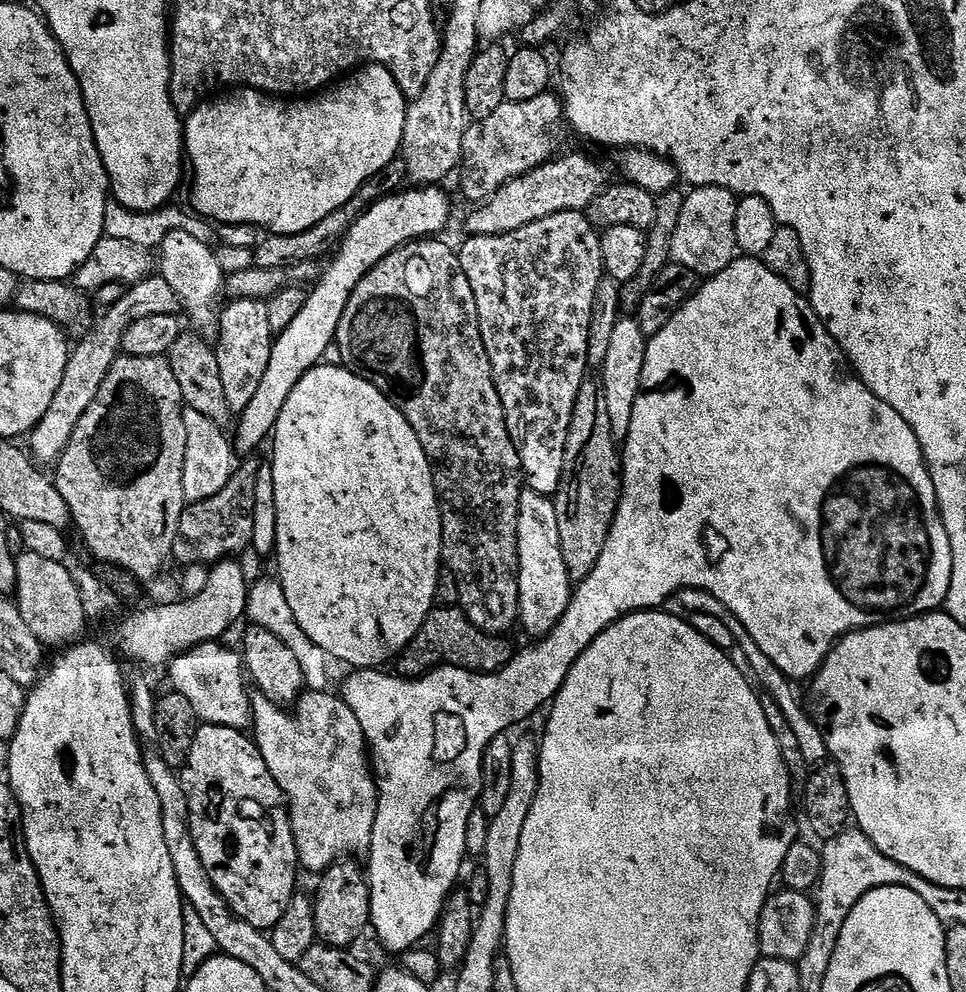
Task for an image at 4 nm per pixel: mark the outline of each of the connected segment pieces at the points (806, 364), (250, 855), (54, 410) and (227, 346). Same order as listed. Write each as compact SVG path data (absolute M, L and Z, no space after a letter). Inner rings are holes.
M737 258L732 264L726 266L721 273L716 276L709 276L697 287L697 290L691 298L674 314L674 318L670 318L670 322L666 322L666 326L662 326L662 330L658 330L658 334L654 334L648 341L647 347L644 350L646 354L646 362L642 366L642 382L640 383L640 393L636 396L634 402L634 414L630 418L630 426L626 429L625 440L622 440L622 483L620 486L620 505L616 511L616 520L612 523L610 534L606 538L606 546L602 546L602 554L598 554L598 562L594 562L594 570L590 570L590 574L584 580L579 581L575 585L572 601L566 606L566 614L562 614L562 618L554 626L554 630L549 632L539 642L532 642L529 648L524 648L515 653L512 659L509 660L505 668L499 672L468 672L464 668L453 668L451 666L441 666L419 678L397 678L395 675L387 676L384 670L374 668L365 668L356 670L351 673L352 677L344 684L344 692L342 691L342 699L350 706L350 710L354 710L354 715L358 717L358 722L362 722L362 734L364 741L370 749L370 764L374 769L376 778L376 797L378 798L378 810L374 818L374 830L372 831L372 839L370 841L370 849L372 853L368 856L368 864L366 863L366 875L368 885L371 888L371 927L376 928L376 932L380 935L380 940L392 952L403 954L409 949L415 949L420 939L435 929L440 922L440 915L444 909L445 900L451 895L453 889L457 887L456 879L460 876L460 867L464 864L464 851L468 848L468 819L472 816L472 811L476 808L476 803L480 800L480 795L484 792L484 751L492 744L492 739L495 736L500 736L507 730L511 724L516 724L519 720L527 718L531 712L536 712L540 707L551 705L557 694L560 693L560 688L566 682L566 678L570 674L570 670L574 666L574 662L578 662L578 658L586 651L593 640L597 640L599 636L616 621L624 619L626 616L631 616L634 612L642 612L645 610L656 610L664 604L668 599L670 601L680 593L683 588L697 588L703 592L709 592L714 598L718 598L718 602L722 602L722 606L726 606L726 610L730 610L734 614L734 618L738 618L738 622L742 622L742 626L750 634L750 638L754 638L754 642L760 647L762 654L766 655L770 662L784 672L788 679L792 682L797 680L807 681L809 678L815 677L820 671L820 665L824 663L826 657L831 653L834 645L841 638L848 635L849 632L857 628L870 628L874 624L881 623L882 617L888 618L899 608L904 608L907 604L912 604L920 596L920 591L924 588L924 583L928 580L928 571L932 568L932 532L937 532L936 540L940 546L947 545L948 538L941 530L940 510L936 505L936 496L934 494L934 482L928 474L928 468L924 465L924 456L918 446L918 440L914 438L914 432L908 429L906 420L900 417L898 412L886 406L886 402L882 402L879 398L867 388L860 380L860 377L855 372L846 367L844 353L840 351L840 347L834 342L834 338L826 330L826 326L818 318L818 314L812 309L811 303L805 297L798 295L787 285L787 283L778 276L772 273L760 258Z
M201 723L195 729L192 745L190 746L190 754L188 761L184 763L182 769L182 779L184 789L188 792L188 802L190 808L190 830L194 838L194 846L198 848L198 858L202 858L202 866L206 868L206 874L210 874L210 882L214 882L214 886L218 890L218 894L222 894L222 898L228 903L228 909L232 911L233 916L242 918L246 922L250 922L250 926L261 930L271 930L276 923L286 913L286 908L290 906L293 896L297 895L296 888L296 872L298 873L298 861L295 851L279 848L276 845L276 835L279 834L280 819L283 821L286 816L286 801L284 792L278 786L278 782L274 778L274 774L270 774L270 770L266 770L266 762L262 758L262 754L257 750L255 743L251 739L248 740L243 731L238 728L227 728L226 726L218 726L217 724Z
M158 274L148 276L140 283L131 285L118 300L118 302L109 305L107 312L100 320L93 323L84 335L80 345L73 347L68 353L66 362L66 374L62 374L62 386L58 386L56 395L57 403L46 410L44 417L37 422L35 428L30 433L32 439L32 448L30 455L37 465L49 466L55 465L60 459L60 455L66 450L78 422L82 422L82 414L98 398L98 390L102 382L106 382L106 374L110 374L110 366L116 361L118 353L123 347L124 334L134 322L141 318L150 318L155 315L177 315L180 310L178 298L165 280ZM63 400L77 400L80 404L63 404Z
M232 300L223 305L220 313L219 335L214 347L229 413L239 414L246 410L266 375L266 365L270 362L274 339L270 330L270 318L266 318L267 309L267 303L262 300Z

